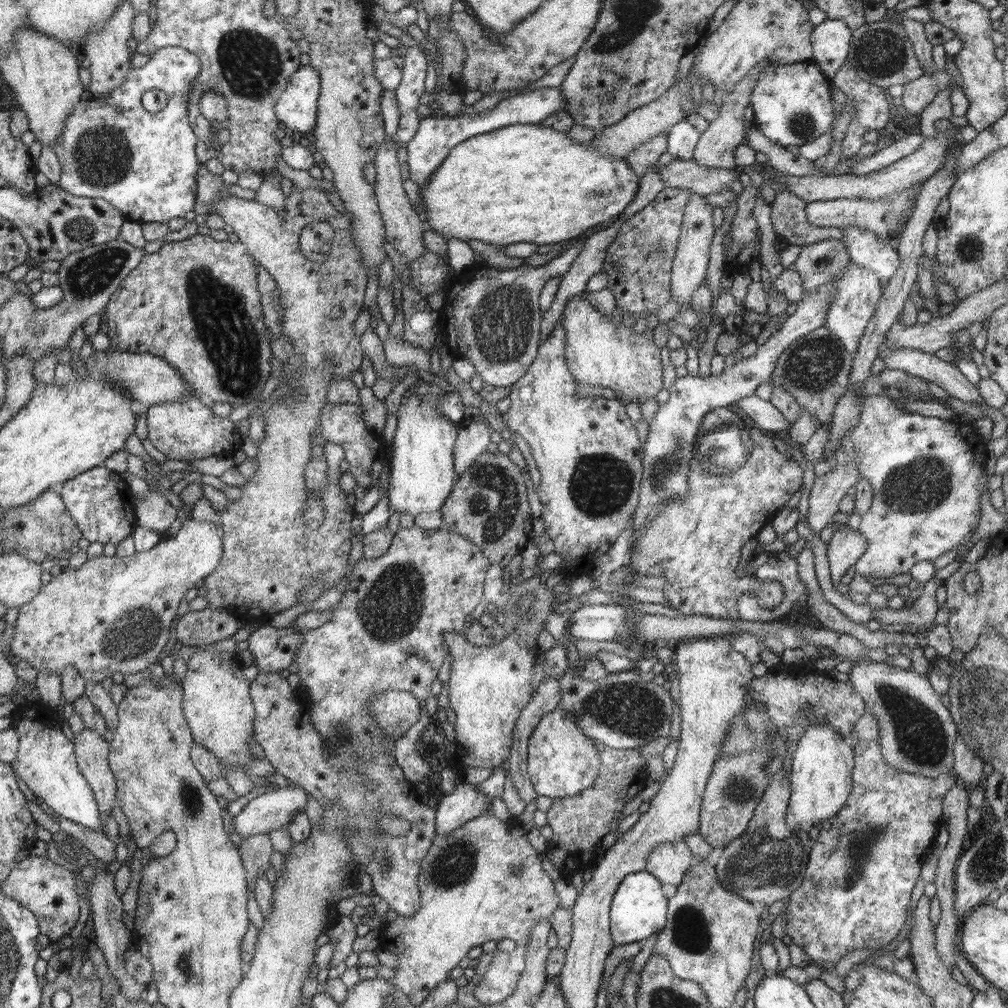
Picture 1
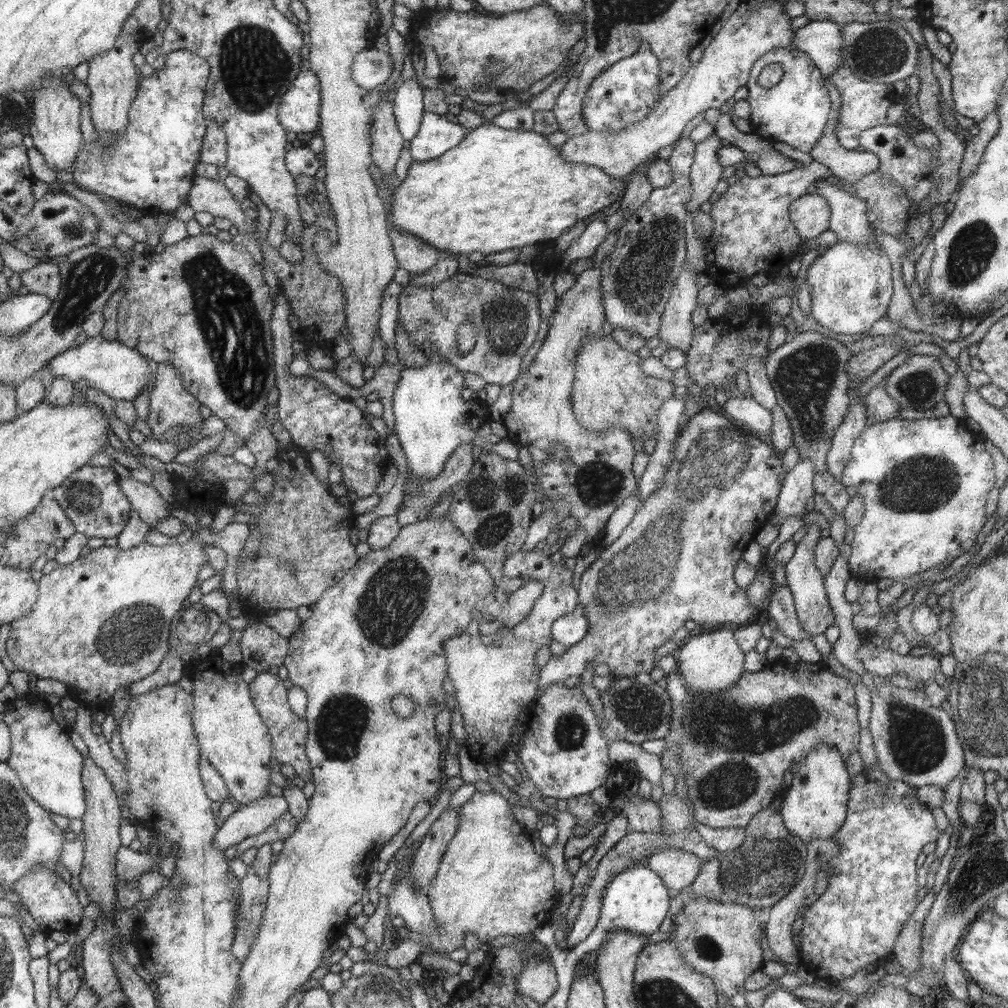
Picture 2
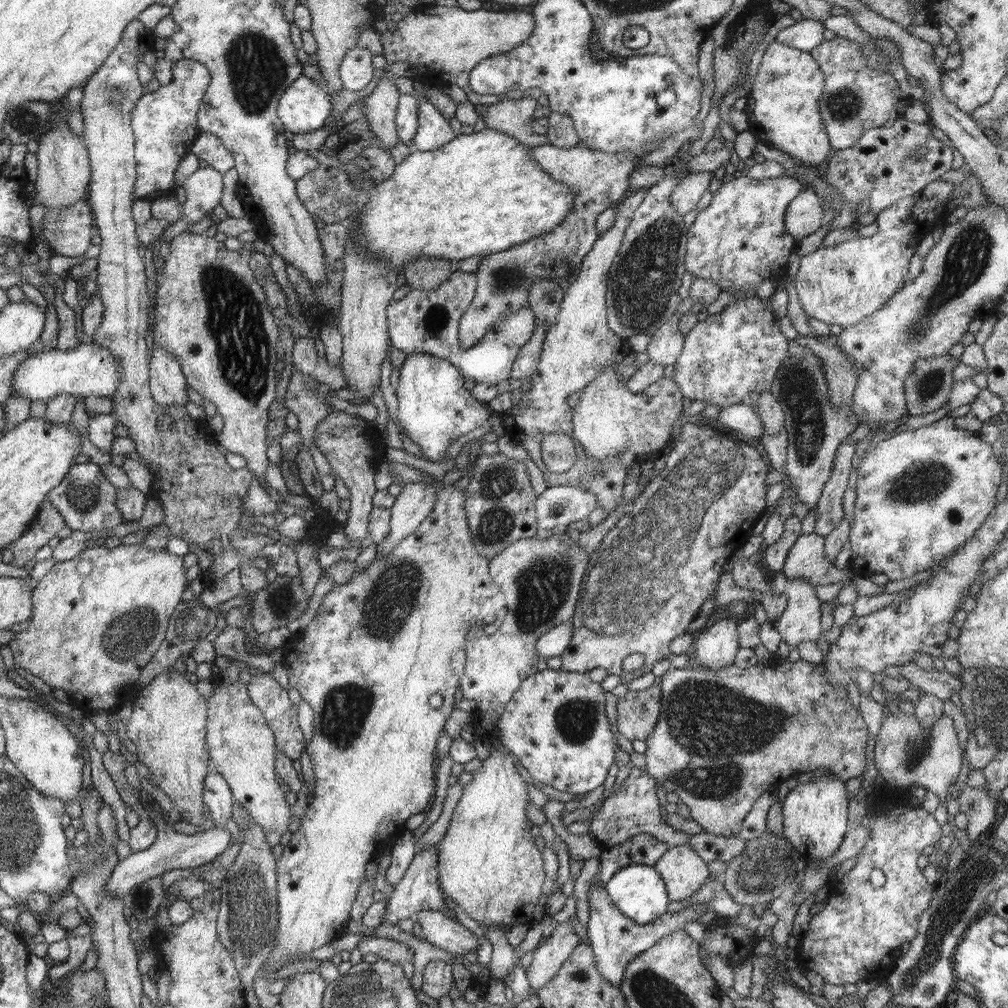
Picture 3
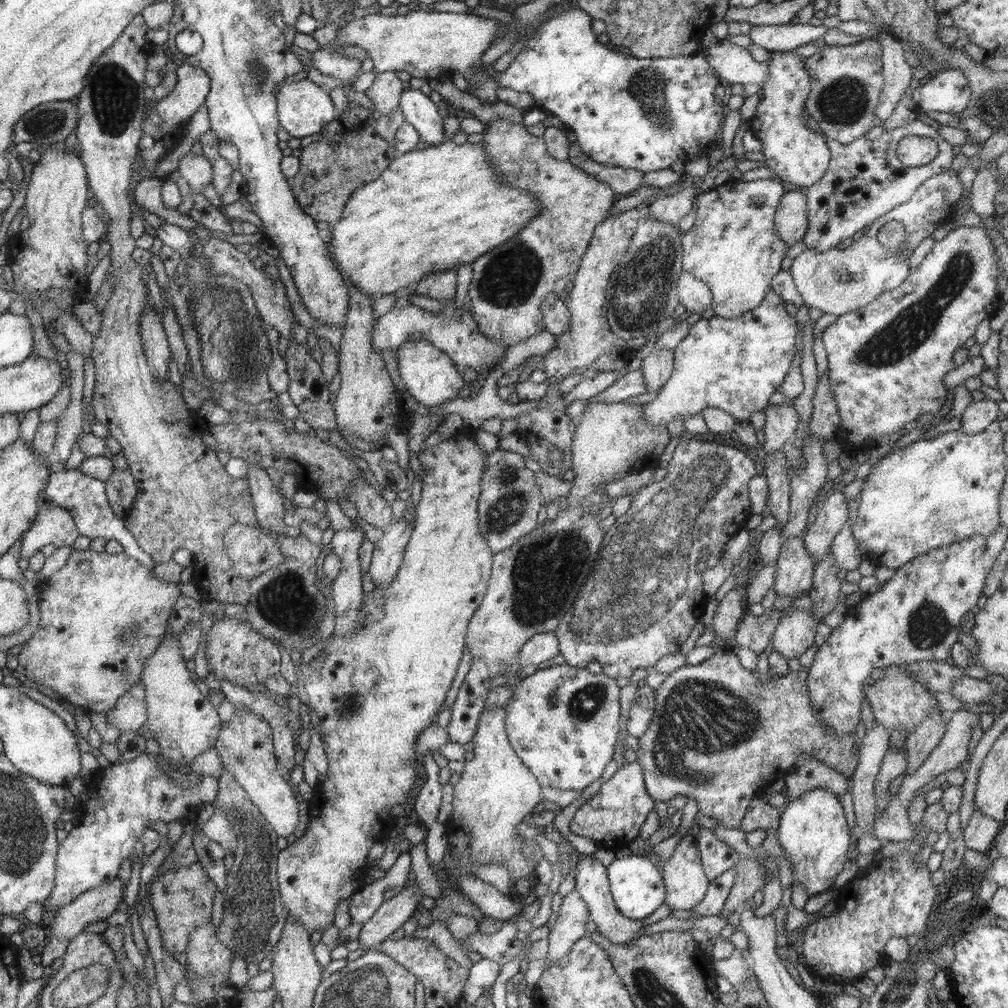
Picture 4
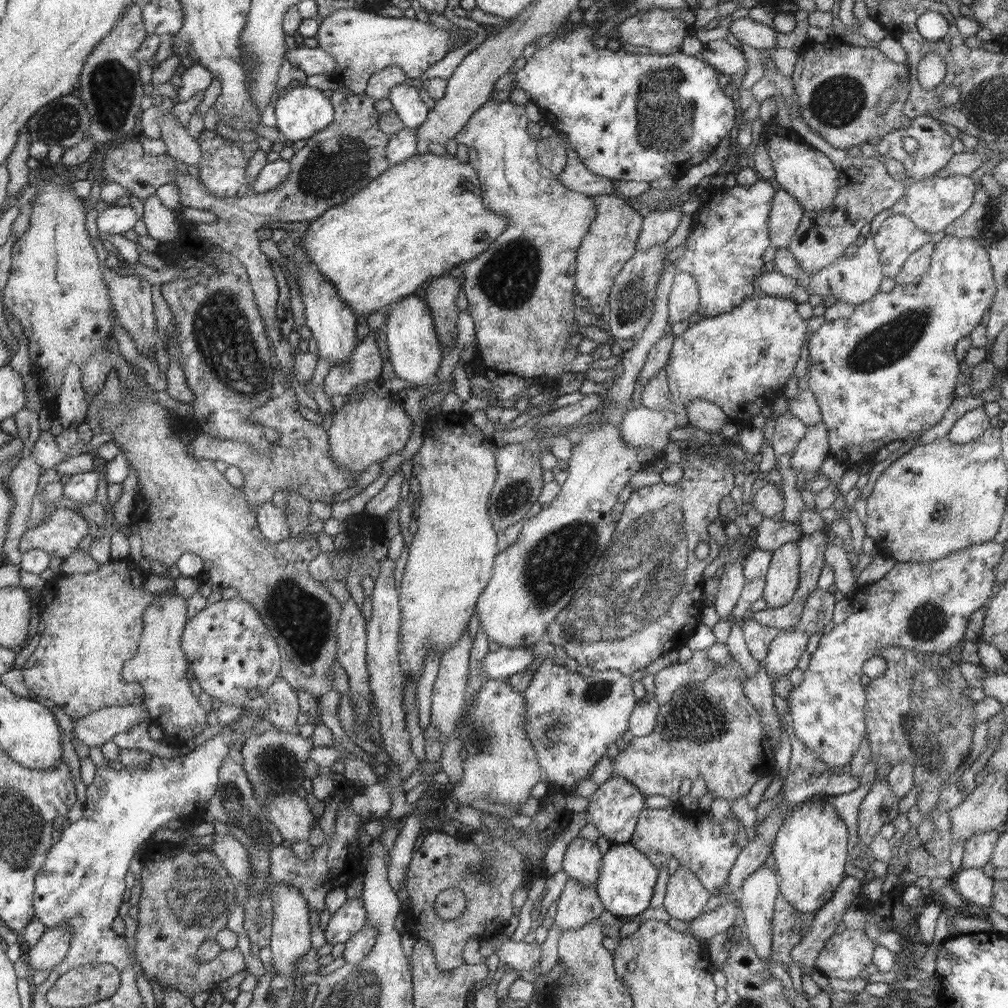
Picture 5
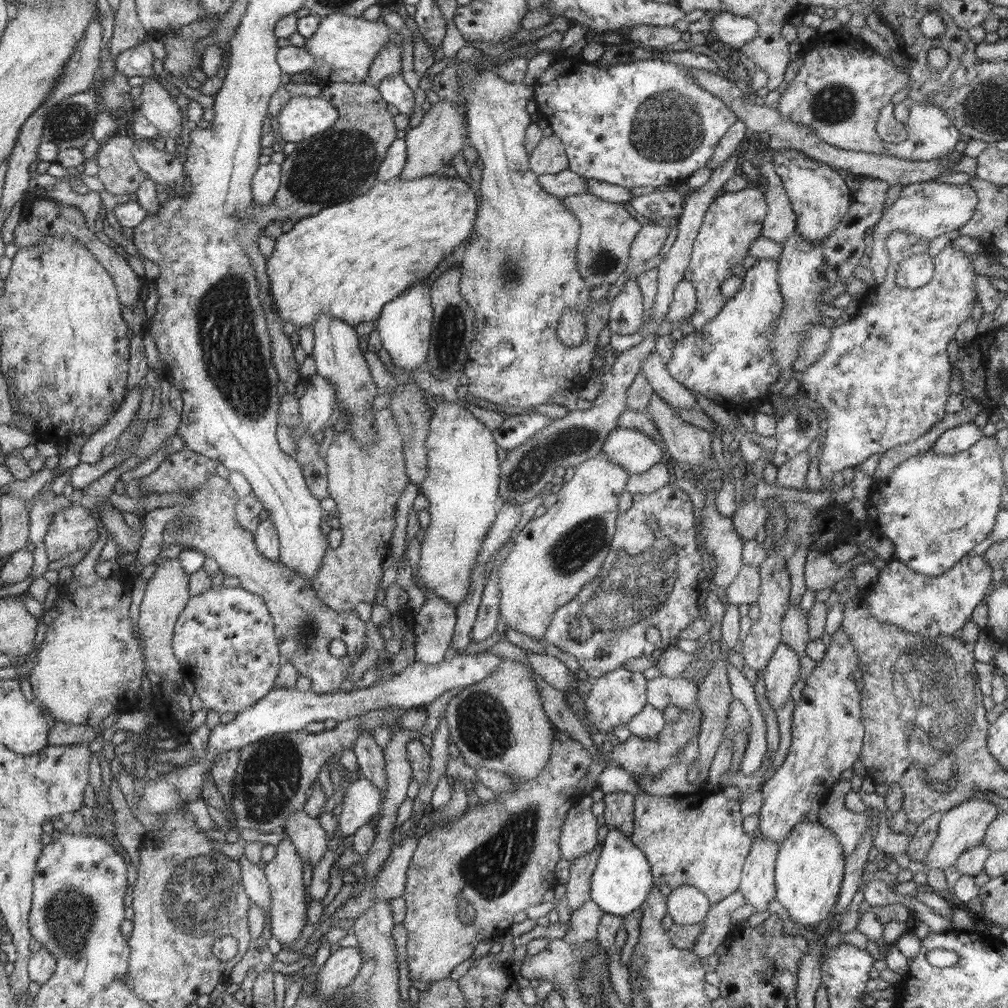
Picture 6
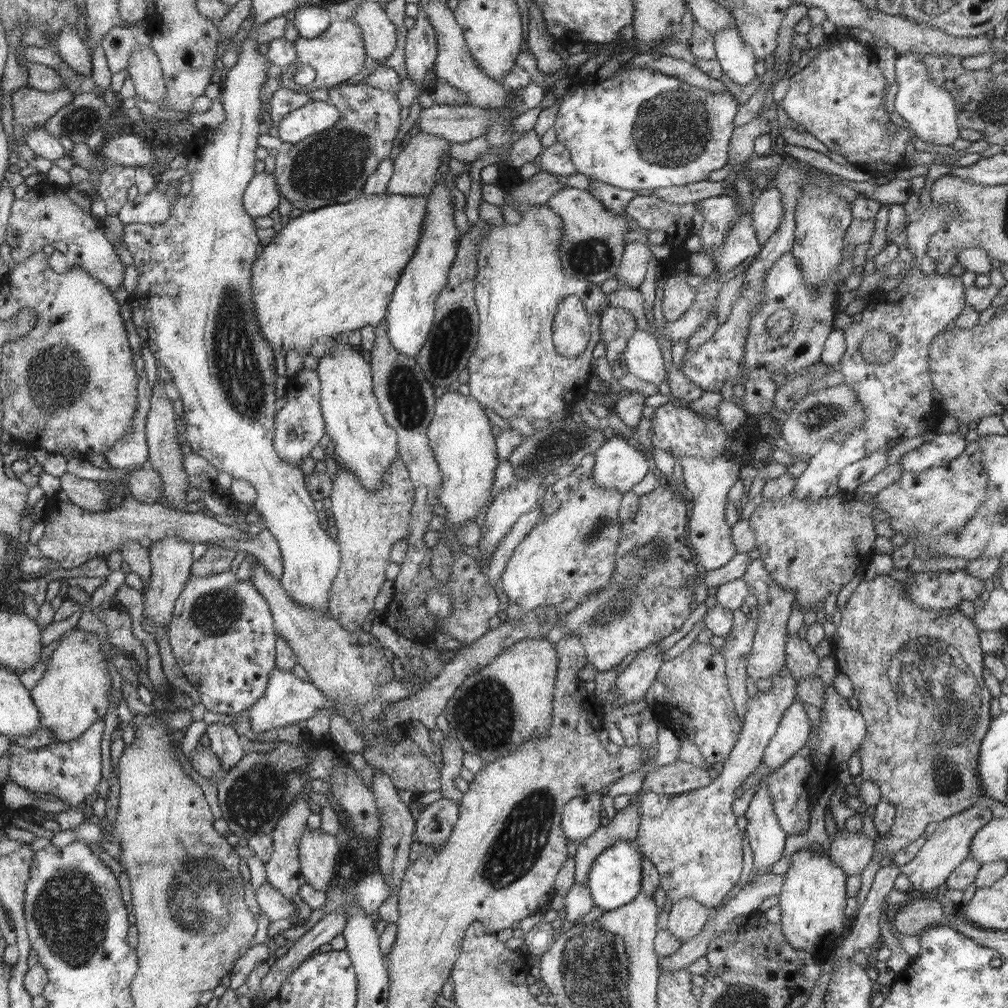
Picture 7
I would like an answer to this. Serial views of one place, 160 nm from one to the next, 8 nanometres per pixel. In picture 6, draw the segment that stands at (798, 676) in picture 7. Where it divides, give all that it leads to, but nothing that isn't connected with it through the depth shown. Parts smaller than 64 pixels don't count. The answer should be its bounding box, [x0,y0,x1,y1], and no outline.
[781,603,811,656]

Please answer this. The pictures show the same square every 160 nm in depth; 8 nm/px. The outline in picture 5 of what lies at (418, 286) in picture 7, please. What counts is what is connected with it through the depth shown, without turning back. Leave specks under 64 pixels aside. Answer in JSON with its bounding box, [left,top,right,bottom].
[383,295,442,386]

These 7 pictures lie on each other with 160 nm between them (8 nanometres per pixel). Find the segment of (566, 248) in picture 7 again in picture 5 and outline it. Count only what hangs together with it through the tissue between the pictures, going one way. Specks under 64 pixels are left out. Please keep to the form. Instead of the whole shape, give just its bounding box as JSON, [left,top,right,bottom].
[577,195,644,319]

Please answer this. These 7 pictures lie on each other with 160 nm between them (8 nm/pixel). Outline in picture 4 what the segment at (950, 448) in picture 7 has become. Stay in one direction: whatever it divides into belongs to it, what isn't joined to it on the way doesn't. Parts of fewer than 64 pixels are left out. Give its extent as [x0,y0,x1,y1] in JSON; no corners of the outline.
[960,397,1000,436]

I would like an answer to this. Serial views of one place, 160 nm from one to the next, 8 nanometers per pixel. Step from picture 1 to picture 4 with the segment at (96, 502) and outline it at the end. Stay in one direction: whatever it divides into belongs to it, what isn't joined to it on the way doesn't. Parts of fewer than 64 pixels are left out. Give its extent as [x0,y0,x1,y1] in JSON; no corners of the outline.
[44,468,155,569]

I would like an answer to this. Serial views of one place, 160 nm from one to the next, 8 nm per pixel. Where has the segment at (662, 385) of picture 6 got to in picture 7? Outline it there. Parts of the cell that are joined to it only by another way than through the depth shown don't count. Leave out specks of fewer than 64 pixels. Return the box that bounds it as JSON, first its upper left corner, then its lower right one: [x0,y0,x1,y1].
[622,327,664,386]

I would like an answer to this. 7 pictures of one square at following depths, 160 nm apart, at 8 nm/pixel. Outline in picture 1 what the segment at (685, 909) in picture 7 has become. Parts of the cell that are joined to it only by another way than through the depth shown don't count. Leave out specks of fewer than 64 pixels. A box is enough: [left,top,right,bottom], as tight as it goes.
[645,842,697,886]

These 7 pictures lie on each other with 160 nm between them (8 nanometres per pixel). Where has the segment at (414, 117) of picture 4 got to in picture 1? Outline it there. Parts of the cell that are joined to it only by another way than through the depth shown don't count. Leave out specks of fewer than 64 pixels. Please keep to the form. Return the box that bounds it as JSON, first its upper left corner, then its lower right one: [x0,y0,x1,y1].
[406,88,566,188]

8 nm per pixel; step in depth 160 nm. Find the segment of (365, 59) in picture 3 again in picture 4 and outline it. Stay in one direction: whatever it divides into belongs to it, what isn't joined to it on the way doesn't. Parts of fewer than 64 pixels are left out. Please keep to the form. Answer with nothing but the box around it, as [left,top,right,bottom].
[312,48,362,83]

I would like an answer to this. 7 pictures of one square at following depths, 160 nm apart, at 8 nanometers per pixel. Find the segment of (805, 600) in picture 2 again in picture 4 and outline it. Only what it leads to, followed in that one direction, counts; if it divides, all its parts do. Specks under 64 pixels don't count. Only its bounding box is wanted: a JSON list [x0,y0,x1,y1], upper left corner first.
[772,610,817,660]

